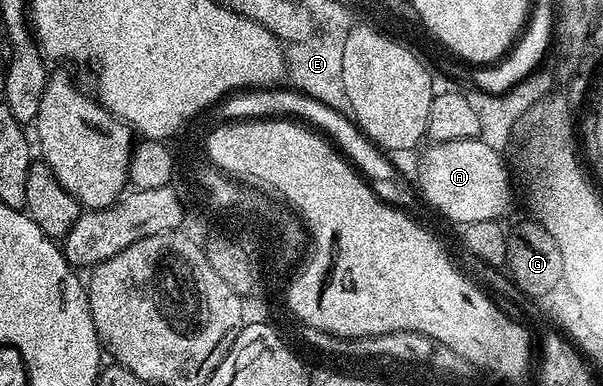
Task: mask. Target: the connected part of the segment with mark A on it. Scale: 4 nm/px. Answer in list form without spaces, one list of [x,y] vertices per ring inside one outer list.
[[[484,138],[475,140],[455,140],[454,142],[432,142],[429,148],[419,153],[420,169],[417,172],[415,183],[420,184],[420,192],[424,200],[432,208],[437,208],[448,220],[453,220],[456,226],[470,222],[486,222],[500,220],[508,212],[512,204],[512,180],[508,177],[508,168],[504,160],[484,141]]]

